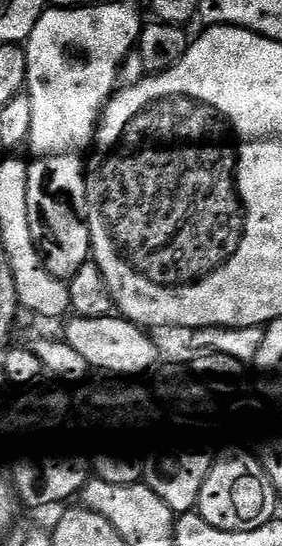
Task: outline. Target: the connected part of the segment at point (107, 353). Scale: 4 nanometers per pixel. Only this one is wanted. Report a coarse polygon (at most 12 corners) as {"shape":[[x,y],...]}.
{"shape":[[122,315],[72,316],[62,336],[93,370],[143,373],[155,345]]}

